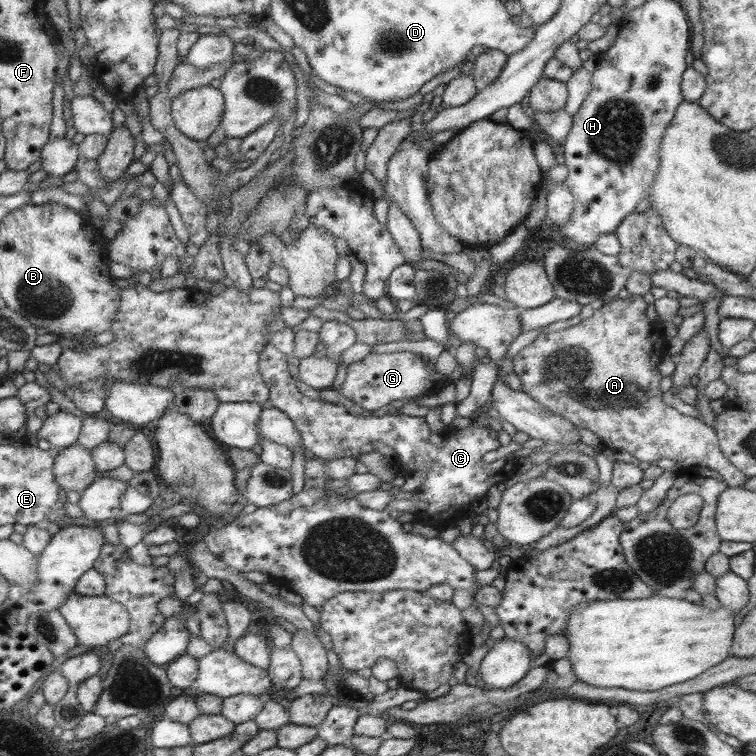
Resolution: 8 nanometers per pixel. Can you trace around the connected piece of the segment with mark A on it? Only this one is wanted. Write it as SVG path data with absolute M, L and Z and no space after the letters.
M629 295L625 300L615 298L594 309L592 316L573 327L537 335L531 344L523 346L509 361L513 363L513 373L521 381L521 393L531 396L540 406L565 418L577 429L590 430L600 438L603 448L610 452L624 450L633 458L647 463L669 458L679 462L681 467L707 467L716 470L727 486L742 487L743 480L747 480L748 476L721 455L714 427L697 417L680 414L661 400L659 382L662 377L653 354L661 352L663 344L655 344L657 340L649 338L655 326L645 315L646 306L639 295Z

